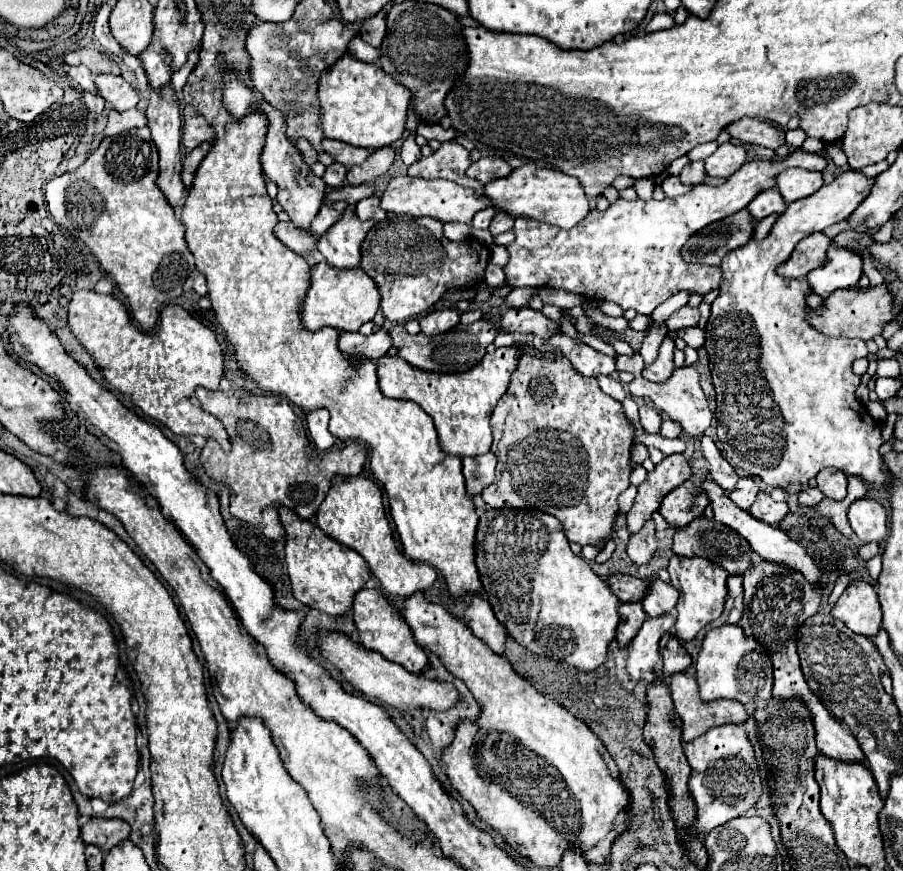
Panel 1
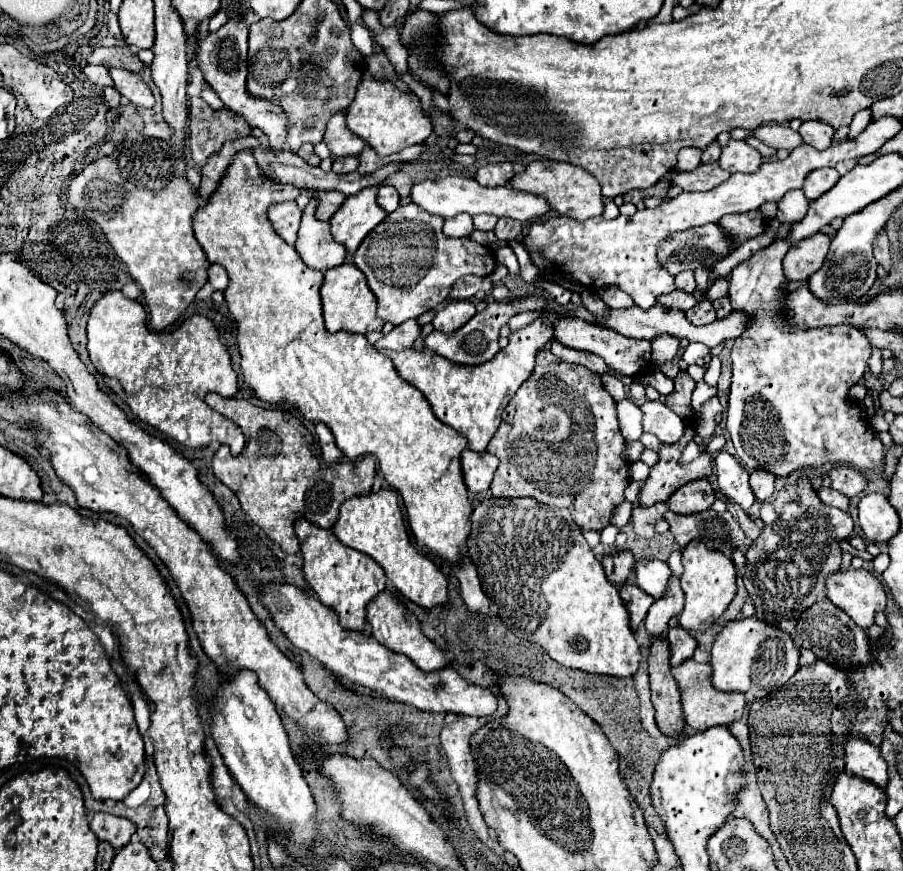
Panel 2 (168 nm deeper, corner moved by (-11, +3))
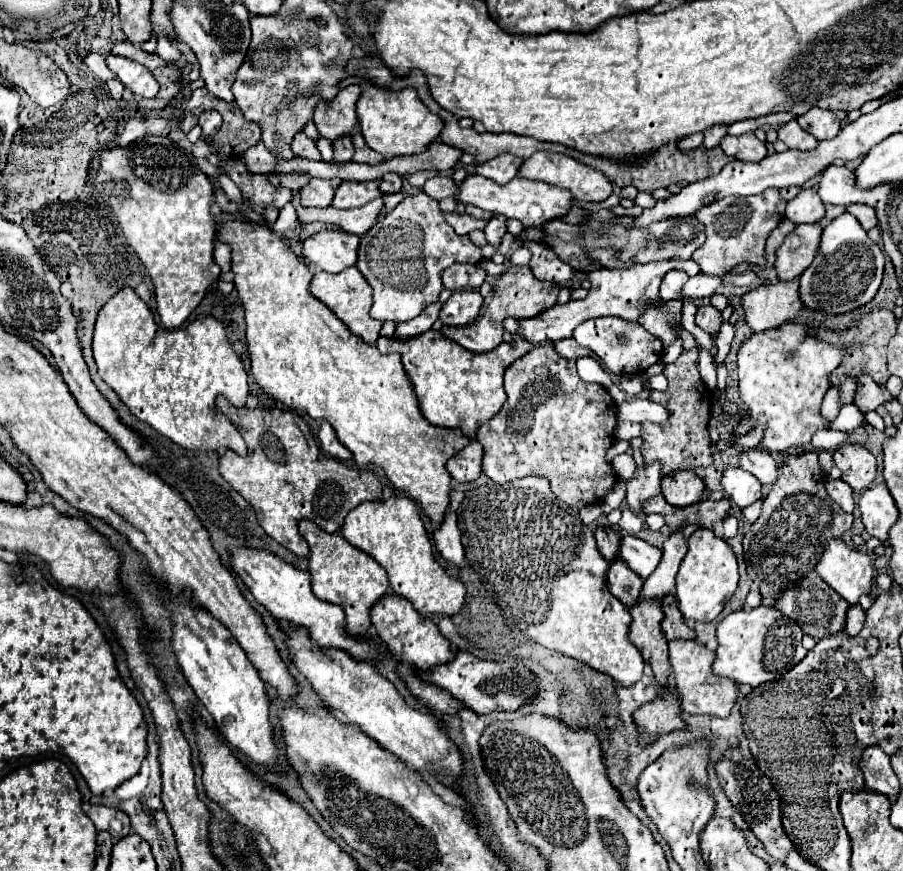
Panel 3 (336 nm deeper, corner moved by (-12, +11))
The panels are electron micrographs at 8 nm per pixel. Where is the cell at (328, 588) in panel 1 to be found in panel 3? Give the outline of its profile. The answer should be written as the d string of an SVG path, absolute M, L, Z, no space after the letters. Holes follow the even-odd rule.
M310 520L300 522L300 534L310 546L310 576L312 592L330 604L338 604L346 614L346 632L350 636L366 636L370 628L370 608L388 592L386 570L368 554L348 544L338 532L328 534Z

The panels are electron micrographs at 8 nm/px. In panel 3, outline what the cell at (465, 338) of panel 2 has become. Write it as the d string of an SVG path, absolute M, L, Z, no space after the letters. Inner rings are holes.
M508 266L506 272L498 278L496 286L492 288L492 294L484 298L480 316L472 324L466 324L466 326L444 326L442 332L470 352L490 352L498 344L502 344L504 318L512 316L516 320L524 320L524 318L532 318L534 314L536 316L542 314L544 310L556 304L560 288L562 286L550 286L550 282L538 282L534 274L530 274L528 266Z

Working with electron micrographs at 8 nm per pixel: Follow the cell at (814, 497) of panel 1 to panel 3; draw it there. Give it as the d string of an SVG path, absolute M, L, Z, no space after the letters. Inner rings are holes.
M826 480L826 490L830 494L830 498L844 510L844 512L852 512L854 510L854 498L852 498L852 488L842 482L842 480Z

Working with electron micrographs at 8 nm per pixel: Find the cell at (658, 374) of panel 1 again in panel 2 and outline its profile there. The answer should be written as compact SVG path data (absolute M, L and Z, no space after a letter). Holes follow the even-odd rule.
M663 334L663 336L657 336L653 342L653 362L655 364L663 364L663 362L671 362L673 356L677 354L679 350L679 340L669 336L669 334Z

